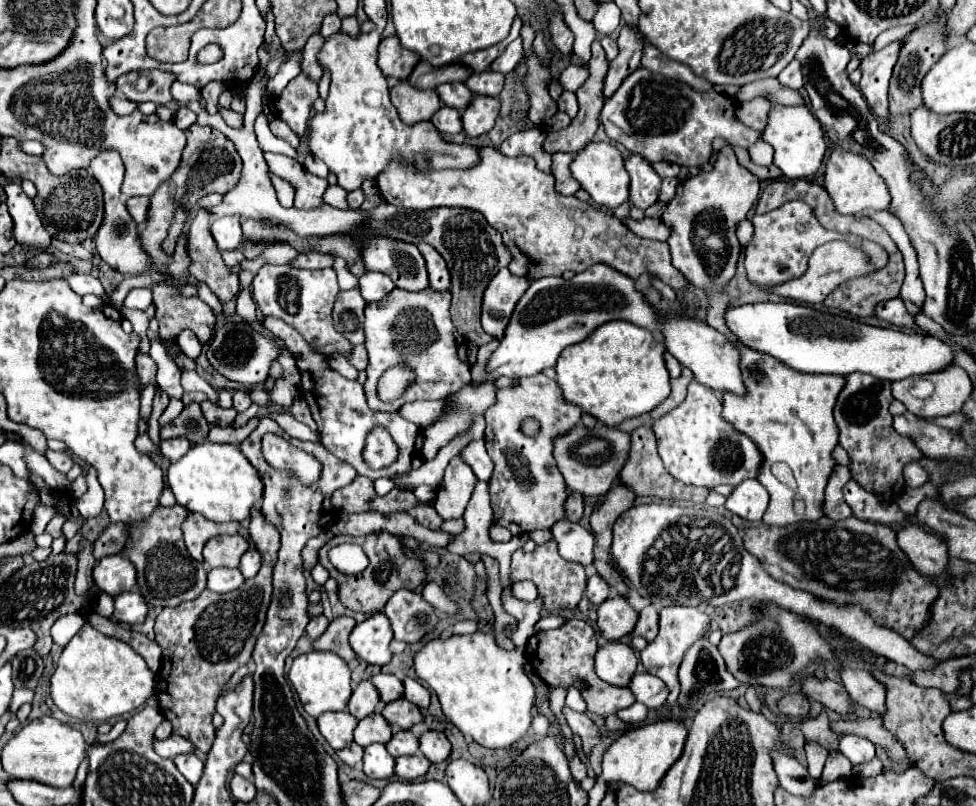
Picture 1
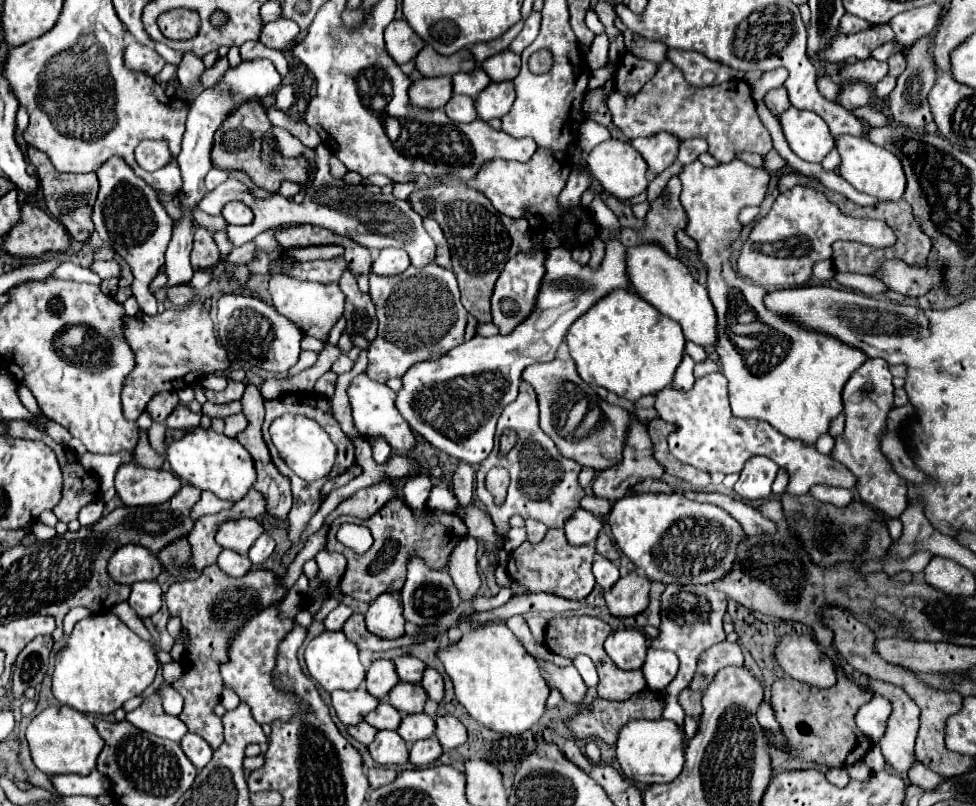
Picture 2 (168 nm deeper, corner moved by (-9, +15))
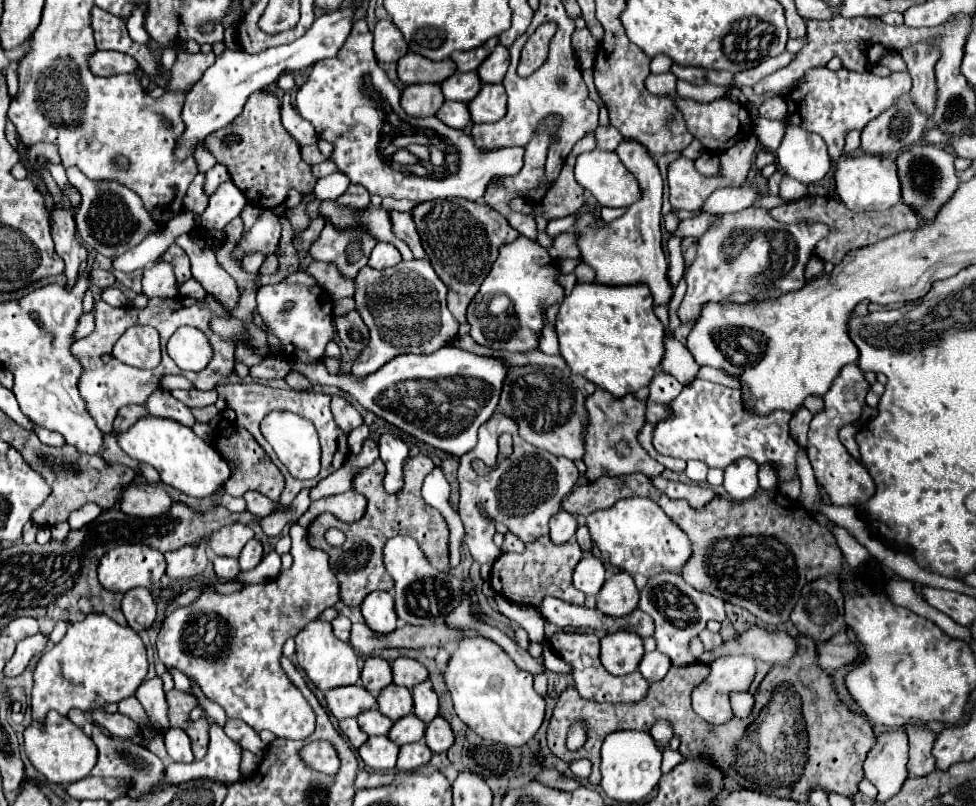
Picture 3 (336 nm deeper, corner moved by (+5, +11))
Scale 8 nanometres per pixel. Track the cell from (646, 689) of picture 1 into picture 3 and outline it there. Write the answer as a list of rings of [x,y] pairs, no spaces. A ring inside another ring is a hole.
[[[654,650],[654,652],[644,654],[644,658],[640,660],[638,670],[640,670],[640,674],[642,674],[650,684],[654,684],[654,682],[658,682],[658,680],[662,680],[662,678],[666,676],[666,672],[670,670],[670,666],[672,666],[672,664],[670,664],[670,658],[668,658],[666,654]]]

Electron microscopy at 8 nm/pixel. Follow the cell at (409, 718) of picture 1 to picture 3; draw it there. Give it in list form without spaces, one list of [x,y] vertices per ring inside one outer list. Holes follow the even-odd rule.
[[[390,684],[382,692],[378,692],[378,710],[390,720],[398,720],[412,710],[412,694],[408,688]]]

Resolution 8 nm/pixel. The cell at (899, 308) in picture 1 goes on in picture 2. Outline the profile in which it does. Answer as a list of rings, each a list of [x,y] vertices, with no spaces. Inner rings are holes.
[[[836,272],[834,280],[846,288],[864,292],[864,294],[882,294],[886,288],[876,278],[866,274],[854,274],[854,272]]]

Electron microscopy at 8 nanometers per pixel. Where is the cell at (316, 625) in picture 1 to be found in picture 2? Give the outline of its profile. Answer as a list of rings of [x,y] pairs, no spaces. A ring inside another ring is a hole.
[[[340,604],[336,610],[332,610],[332,612],[326,616],[324,626],[326,626],[328,630],[342,630],[342,626],[344,626],[344,622],[350,618],[350,614],[352,614],[352,610],[350,610],[348,606]]]

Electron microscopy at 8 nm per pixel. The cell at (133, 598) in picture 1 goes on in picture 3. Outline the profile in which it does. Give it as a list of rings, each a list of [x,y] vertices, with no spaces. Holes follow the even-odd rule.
[[[134,588],[122,598],[122,612],[132,630],[148,628],[156,618],[156,600],[148,588]]]

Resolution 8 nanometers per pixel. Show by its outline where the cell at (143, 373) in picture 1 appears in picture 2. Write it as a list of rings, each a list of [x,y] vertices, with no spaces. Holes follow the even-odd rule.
[[[198,300],[188,304],[186,312],[182,308],[172,308],[158,312],[156,316],[148,316],[144,312],[122,316],[122,330],[136,360],[134,370],[126,376],[122,386],[122,410],[128,422],[136,422],[152,396],[160,392],[178,392],[188,384],[192,386],[202,376],[220,374],[232,368],[228,352],[214,336],[210,312],[204,310],[204,304]]]

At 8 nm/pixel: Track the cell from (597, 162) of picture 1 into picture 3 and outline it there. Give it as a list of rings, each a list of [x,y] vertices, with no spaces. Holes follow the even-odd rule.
[[[600,148],[592,152],[584,152],[578,156],[576,166],[574,166],[576,182],[590,190],[592,196],[602,204],[602,206],[630,206],[640,198],[640,188],[632,172],[626,170],[622,160],[616,156],[616,152],[602,152]]]

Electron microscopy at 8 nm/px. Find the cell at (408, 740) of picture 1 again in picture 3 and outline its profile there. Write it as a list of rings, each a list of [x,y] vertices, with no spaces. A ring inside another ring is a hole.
[[[408,714],[408,716],[394,722],[388,738],[398,746],[408,744],[408,742],[396,742],[396,740],[416,740],[416,742],[420,742],[424,738],[424,730],[426,730],[426,724],[418,716]]]

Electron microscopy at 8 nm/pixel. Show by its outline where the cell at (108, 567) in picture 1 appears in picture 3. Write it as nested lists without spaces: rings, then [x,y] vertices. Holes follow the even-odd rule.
[[[122,544],[106,552],[98,564],[98,580],[110,592],[128,592],[136,586],[150,588],[166,570],[162,552],[144,544]]]

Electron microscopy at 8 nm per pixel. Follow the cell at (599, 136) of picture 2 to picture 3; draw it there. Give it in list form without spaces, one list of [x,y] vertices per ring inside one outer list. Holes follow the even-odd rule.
[[[622,140],[616,148],[616,154],[624,162],[624,166],[636,176],[642,196],[634,202],[624,216],[610,222],[606,228],[596,230],[598,218],[592,214],[578,216],[574,230],[580,236],[578,246],[582,252],[582,260],[596,270],[596,278],[608,286],[630,286],[630,284],[646,284],[654,296],[656,306],[670,304],[674,296],[674,288],[668,280],[668,262],[662,250],[662,178],[656,166],[656,160],[636,142]]]

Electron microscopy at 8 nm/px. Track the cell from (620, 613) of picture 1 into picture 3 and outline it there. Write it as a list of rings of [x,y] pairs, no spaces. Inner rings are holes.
[[[626,572],[614,574],[604,582],[596,598],[596,608],[608,616],[626,616],[638,606],[640,594],[634,586],[634,580]]]

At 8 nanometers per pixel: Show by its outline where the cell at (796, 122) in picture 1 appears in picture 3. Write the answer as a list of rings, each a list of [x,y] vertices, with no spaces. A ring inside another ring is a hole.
[[[784,122],[784,138],[776,150],[776,158],[786,174],[804,184],[822,180],[830,170],[826,142],[818,134],[790,122]]]

